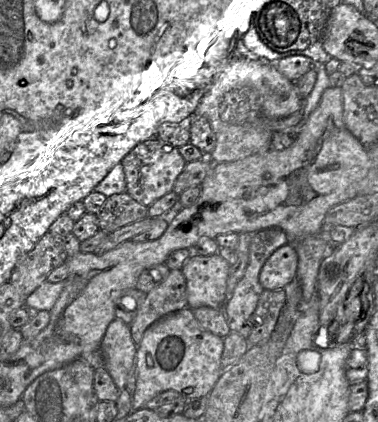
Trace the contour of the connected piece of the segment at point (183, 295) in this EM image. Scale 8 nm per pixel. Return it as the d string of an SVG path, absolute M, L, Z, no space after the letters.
M181 269L170 270L167 278L146 294L130 329L136 345L145 331L161 318L188 307L187 287Z

